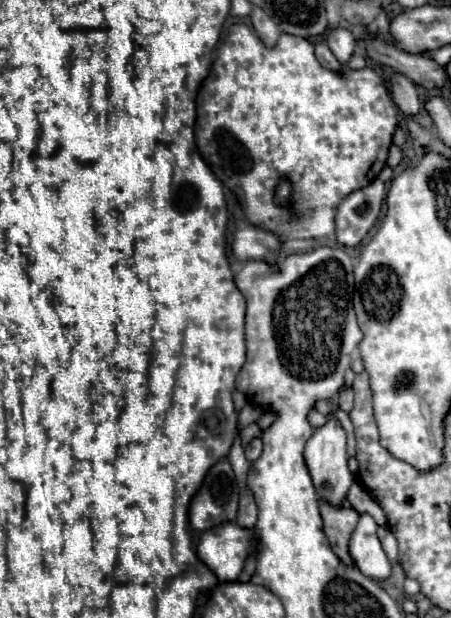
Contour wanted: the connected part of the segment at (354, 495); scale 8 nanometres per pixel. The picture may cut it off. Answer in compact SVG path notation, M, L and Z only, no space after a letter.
M358 482L352 484L352 488L348 490L348 502L352 504L352 508L358 512L358 514L370 514L378 526L384 526L386 524L386 518L384 518L384 512L380 510L380 506L370 498L370 494L366 492L366 488Z

